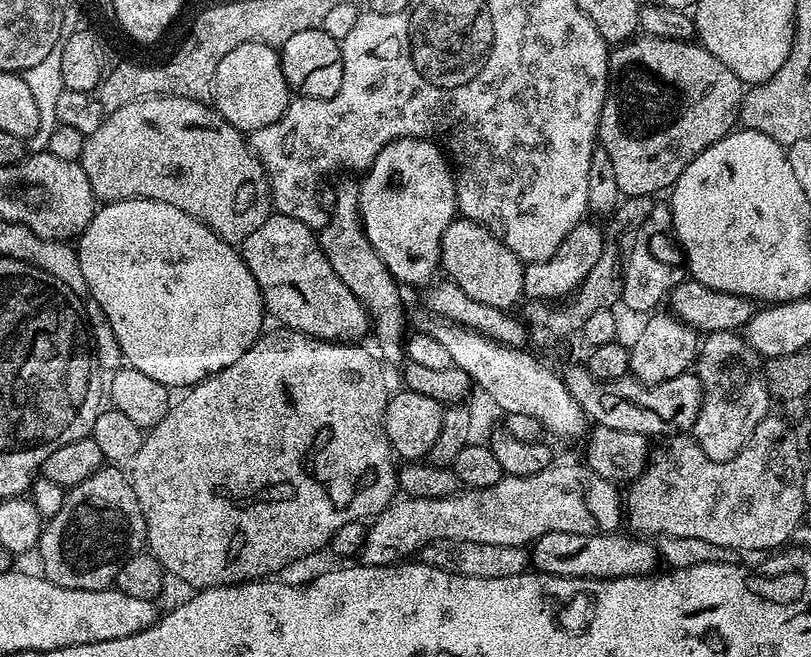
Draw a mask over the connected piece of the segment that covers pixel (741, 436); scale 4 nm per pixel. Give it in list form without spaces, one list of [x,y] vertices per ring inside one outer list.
[[[710,332],[699,345],[694,372],[700,377],[704,397],[691,435],[702,446],[706,458],[726,462],[744,449],[750,434],[754,434],[754,426],[769,415],[768,380],[764,377],[762,358],[744,341],[743,335]]]

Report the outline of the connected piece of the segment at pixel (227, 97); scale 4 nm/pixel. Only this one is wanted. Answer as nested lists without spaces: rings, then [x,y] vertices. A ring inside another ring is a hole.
[[[246,42],[230,50],[230,54],[218,62],[218,70],[214,70],[211,103],[239,132],[250,134],[262,130],[262,126],[270,126],[270,122],[278,122],[288,109],[289,99],[290,89],[282,74],[280,53],[271,44]]]

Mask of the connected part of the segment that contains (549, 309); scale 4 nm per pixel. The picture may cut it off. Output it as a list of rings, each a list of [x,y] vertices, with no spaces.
[[[624,196],[617,203],[614,211],[607,217],[608,228],[603,229],[604,249],[598,262],[594,262],[594,270],[586,274],[586,278],[580,283],[580,287],[572,293],[567,302],[549,302],[547,300],[532,300],[525,303],[522,323],[528,333],[529,341],[538,347],[544,348],[547,344],[554,344],[558,340],[564,340],[567,336],[576,336],[581,331],[588,318],[599,311],[615,309],[620,304],[622,294],[622,282],[624,281],[623,267],[625,257],[620,256],[620,248],[616,243],[623,238],[624,232],[639,233],[640,228],[650,218],[650,210],[654,203],[652,196]]]

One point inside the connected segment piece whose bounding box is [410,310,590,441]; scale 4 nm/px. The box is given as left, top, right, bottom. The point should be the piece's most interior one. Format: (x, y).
(519, 383)

